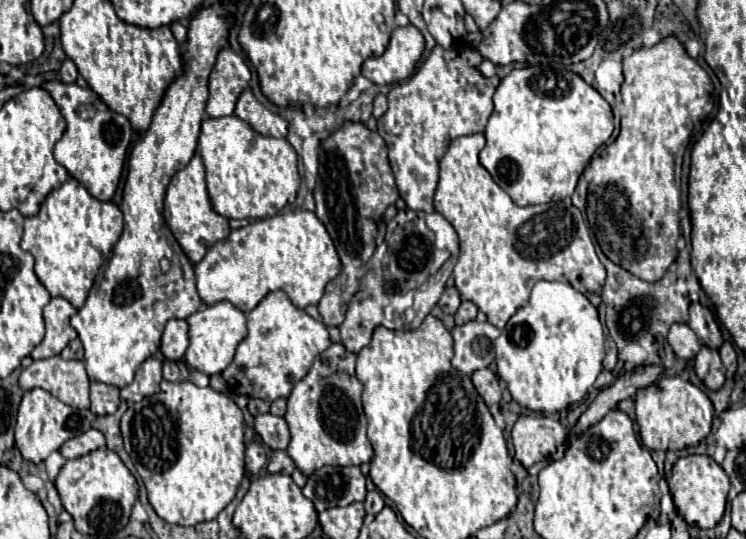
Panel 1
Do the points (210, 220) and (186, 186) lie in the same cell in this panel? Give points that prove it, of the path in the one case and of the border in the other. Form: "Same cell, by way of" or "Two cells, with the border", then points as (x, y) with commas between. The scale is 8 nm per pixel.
Same cell, by way of (200, 217)

